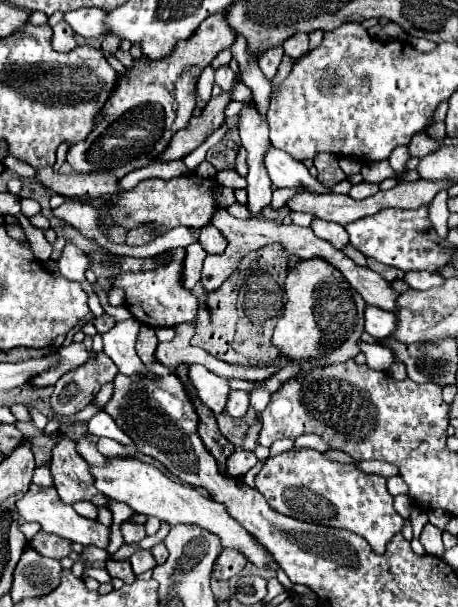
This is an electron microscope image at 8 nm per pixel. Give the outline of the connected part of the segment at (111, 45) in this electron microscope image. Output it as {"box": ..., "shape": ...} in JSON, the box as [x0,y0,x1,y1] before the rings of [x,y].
{"box":[101,34,121,58],"shape":[[[107,34],[105,40],[103,40],[103,44],[101,44],[103,56],[105,56],[105,58],[107,58],[107,56],[115,56],[115,52],[119,50],[119,44],[121,44],[121,40],[115,40],[111,34]]]}

